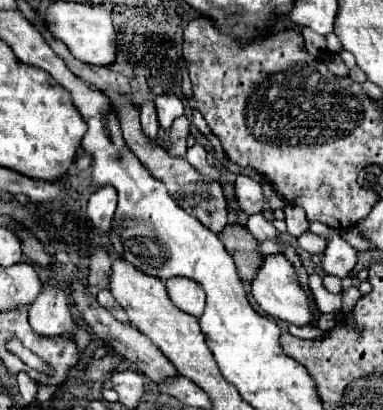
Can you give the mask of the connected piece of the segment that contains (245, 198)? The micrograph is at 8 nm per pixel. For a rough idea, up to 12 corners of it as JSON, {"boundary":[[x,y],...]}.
{"boundary":[[237,177],[235,195],[247,215],[283,209],[287,201],[273,193],[269,203],[261,183]]}

